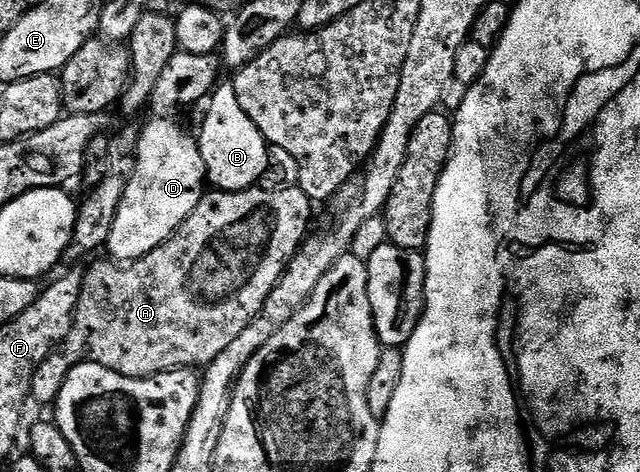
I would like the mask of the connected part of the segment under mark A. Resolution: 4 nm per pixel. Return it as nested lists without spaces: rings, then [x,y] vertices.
[[[253,186],[239,192],[207,191],[190,217],[164,243],[139,260],[119,262],[105,258],[90,269],[87,267],[66,339],[40,362],[32,378],[30,394],[44,406],[53,405],[60,386],[64,386],[64,378],[68,378],[77,364],[87,362],[102,364],[132,378],[211,364],[244,326],[260,314],[262,303],[272,294],[290,259],[311,231],[312,202],[302,188],[262,187]]]

